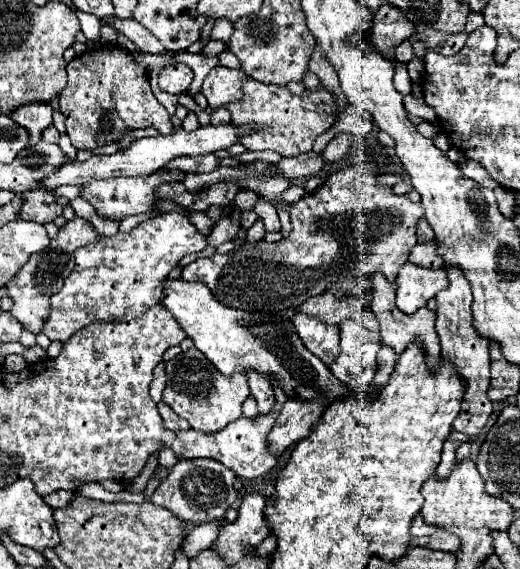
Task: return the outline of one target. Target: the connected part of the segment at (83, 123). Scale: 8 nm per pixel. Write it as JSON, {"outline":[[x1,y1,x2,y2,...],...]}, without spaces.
{"outline":[[120,46,86,50,68,64,68,84,60,94,60,110,66,118,66,132,76,148,96,150,114,142,124,130,154,128,160,134,172,132,166,108,154,98,146,70]]}

